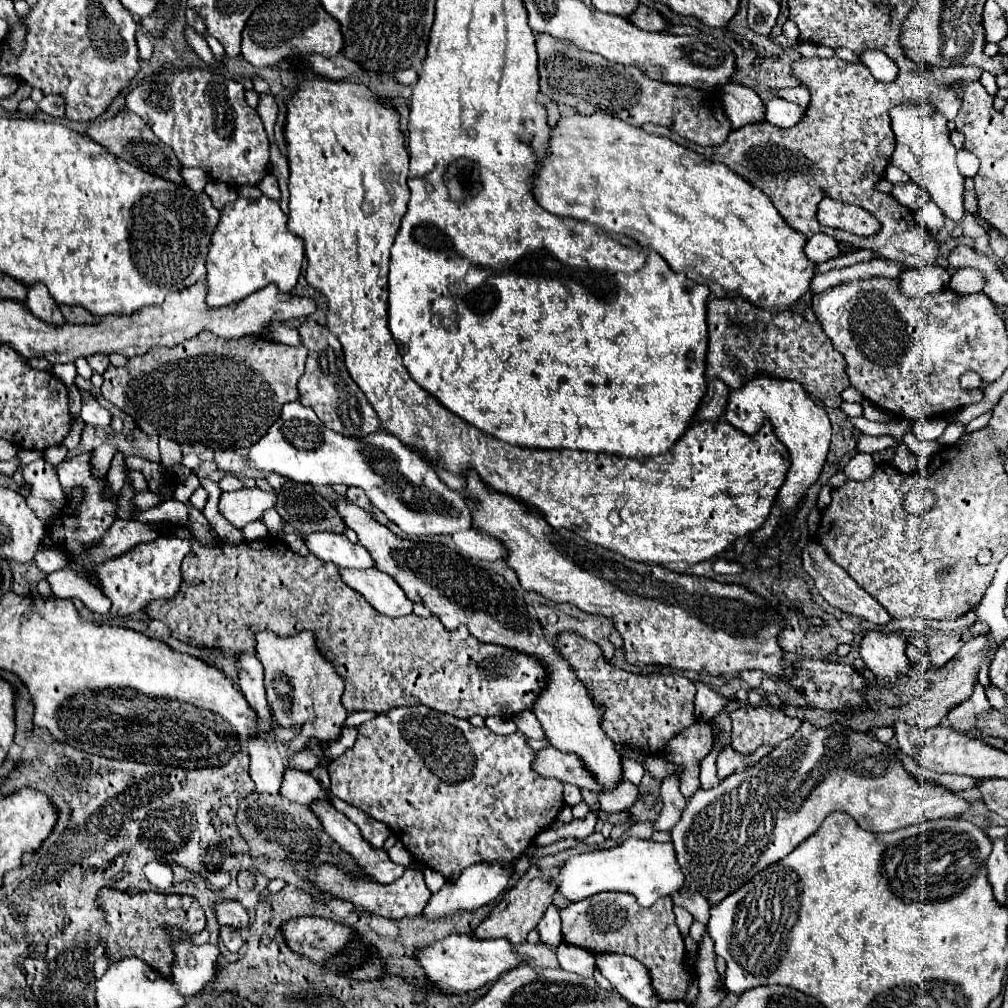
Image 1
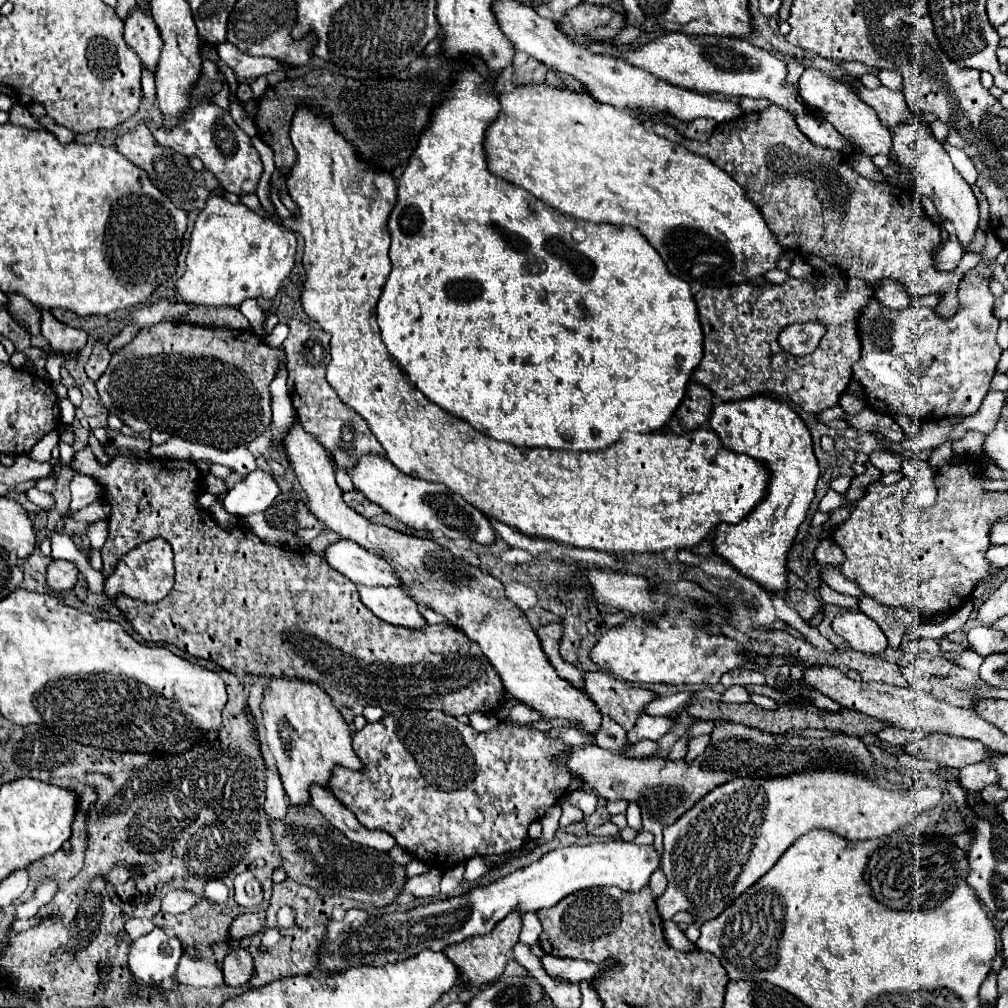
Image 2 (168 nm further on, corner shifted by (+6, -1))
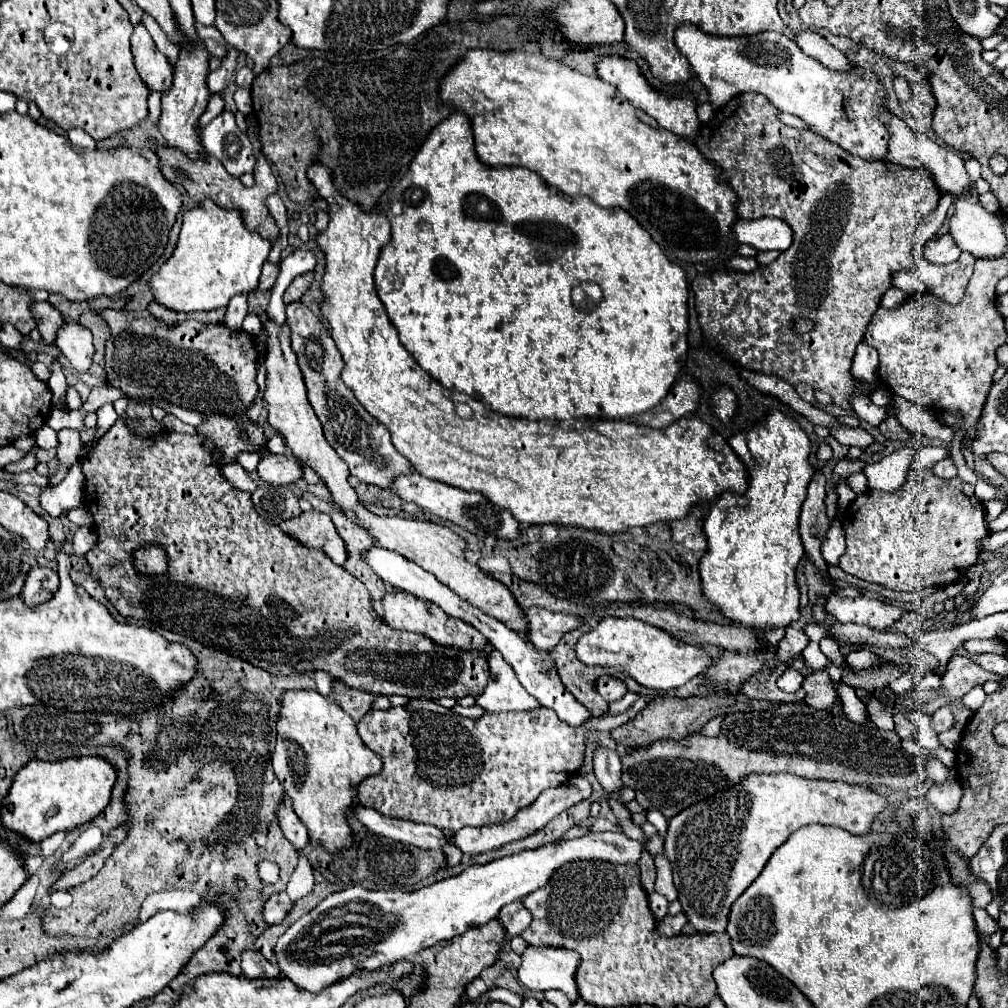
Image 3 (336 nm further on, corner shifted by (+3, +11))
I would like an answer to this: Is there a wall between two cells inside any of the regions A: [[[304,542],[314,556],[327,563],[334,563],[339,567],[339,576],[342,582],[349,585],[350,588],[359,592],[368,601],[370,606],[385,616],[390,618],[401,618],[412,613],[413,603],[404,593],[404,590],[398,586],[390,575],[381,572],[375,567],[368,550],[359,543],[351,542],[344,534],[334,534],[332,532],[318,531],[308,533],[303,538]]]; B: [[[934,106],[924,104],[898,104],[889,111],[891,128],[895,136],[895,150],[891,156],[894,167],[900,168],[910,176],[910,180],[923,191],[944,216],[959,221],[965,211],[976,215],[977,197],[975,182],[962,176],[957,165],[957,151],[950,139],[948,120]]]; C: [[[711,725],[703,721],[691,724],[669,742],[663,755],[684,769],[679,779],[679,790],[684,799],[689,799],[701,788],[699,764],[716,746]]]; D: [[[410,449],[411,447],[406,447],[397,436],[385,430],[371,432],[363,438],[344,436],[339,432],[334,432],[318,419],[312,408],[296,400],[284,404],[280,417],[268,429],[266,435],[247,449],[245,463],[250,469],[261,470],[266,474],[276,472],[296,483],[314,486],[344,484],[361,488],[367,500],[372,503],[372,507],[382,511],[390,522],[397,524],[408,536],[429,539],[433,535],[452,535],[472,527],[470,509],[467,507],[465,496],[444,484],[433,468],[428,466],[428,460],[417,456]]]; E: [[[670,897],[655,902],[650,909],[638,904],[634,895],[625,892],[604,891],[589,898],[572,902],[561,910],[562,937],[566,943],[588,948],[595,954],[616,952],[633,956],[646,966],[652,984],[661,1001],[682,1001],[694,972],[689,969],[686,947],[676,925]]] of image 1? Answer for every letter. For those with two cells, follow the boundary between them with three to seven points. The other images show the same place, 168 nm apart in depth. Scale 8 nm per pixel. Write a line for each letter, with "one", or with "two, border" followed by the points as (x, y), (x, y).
A: two, border (374, 567), (356, 567), (339, 568)
B: two, border (965, 177), (962, 196), (965, 210)
C: one
D: one
E: one

